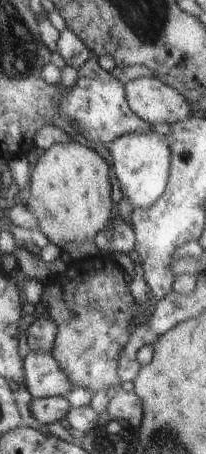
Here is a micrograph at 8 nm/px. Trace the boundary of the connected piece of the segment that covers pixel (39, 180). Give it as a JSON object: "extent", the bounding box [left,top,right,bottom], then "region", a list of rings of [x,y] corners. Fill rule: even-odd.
{"extent":[29,141,114,247],"region":[[[76,141],[53,144],[30,171],[29,203],[39,229],[58,247],[65,242],[93,242],[114,217],[109,166],[93,148]]]}

